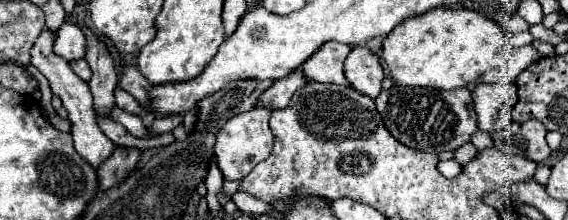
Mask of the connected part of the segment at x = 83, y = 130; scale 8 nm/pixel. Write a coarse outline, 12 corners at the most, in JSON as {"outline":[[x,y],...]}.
{"outline":[[47,28],[31,64],[49,80],[69,114],[75,150],[99,168],[115,144],[101,132],[93,94]]}

